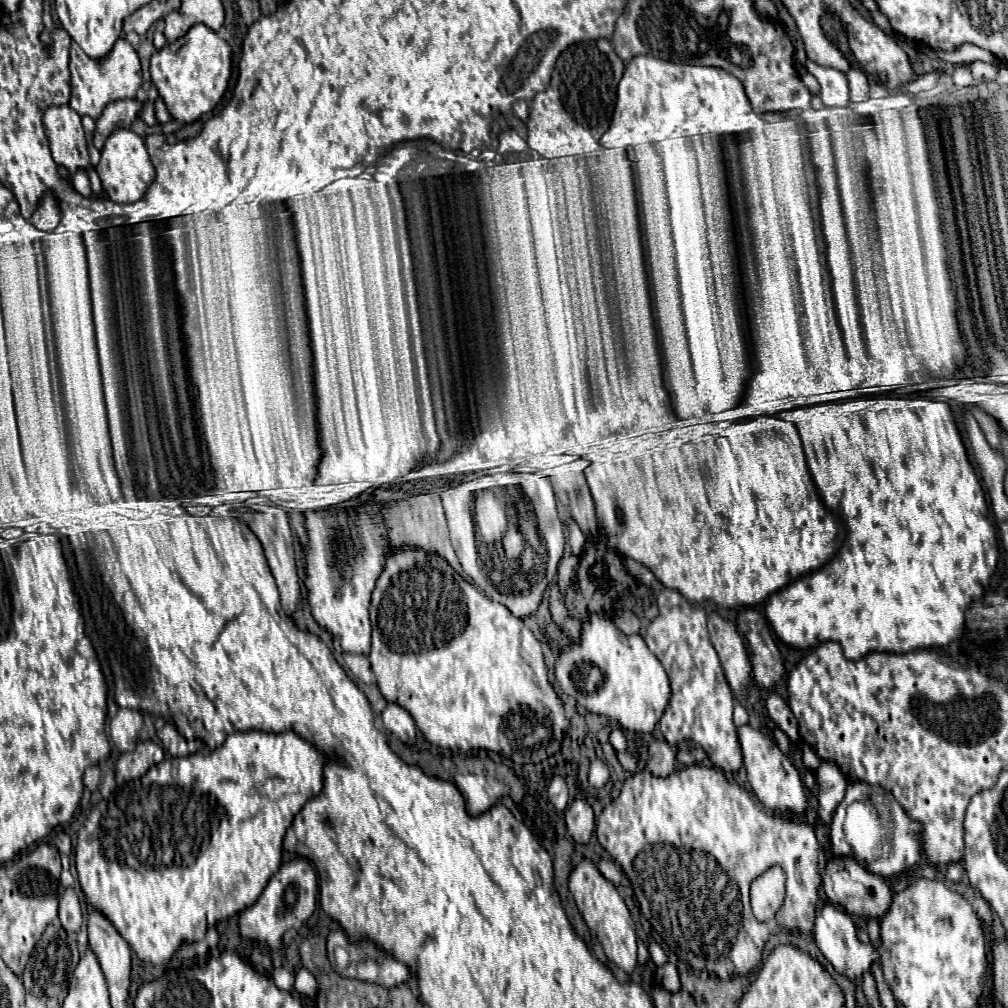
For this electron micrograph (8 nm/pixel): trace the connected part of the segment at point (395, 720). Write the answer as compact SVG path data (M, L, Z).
M394 702L388 704L382 714L382 724L388 732L392 732L394 736L398 736L400 740L404 742L414 742L416 740L416 724L412 720L412 716L402 708L402 706L396 706Z

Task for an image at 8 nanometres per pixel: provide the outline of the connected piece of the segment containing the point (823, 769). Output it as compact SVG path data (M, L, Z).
M822 762L820 768L816 770L816 780L818 780L818 788L820 788L820 792L818 792L818 800L820 800L818 820L822 824L828 824L832 820L836 806L844 798L848 782L834 762Z

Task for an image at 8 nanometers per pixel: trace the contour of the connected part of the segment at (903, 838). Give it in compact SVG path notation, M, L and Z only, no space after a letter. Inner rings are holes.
M890 798L892 806L892 836L890 836L890 850L888 856L882 860L874 860L864 864L866 868L878 876L890 878L900 874L906 868L912 868L920 858L920 824L912 822L900 804Z

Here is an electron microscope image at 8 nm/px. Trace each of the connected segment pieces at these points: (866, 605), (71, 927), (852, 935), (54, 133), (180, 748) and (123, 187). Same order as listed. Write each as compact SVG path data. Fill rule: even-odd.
M889 396L865 397L858 400L846 400L846 402L832 402L832 404L816 404L816 406L804 406L794 408L776 414L780 420L790 420L796 424L804 452L806 462L810 468L810 474L814 478L814 484L818 488L818 494L824 502L824 506L832 512L842 516L844 526L848 526L848 540L840 546L840 550L834 554L834 558L824 564L820 570L800 576L796 582L780 588L778 592L770 594L764 606L766 618L774 630L774 634L792 648L816 648L820 642L838 642L844 650L844 656L848 660L860 660L868 652L912 652L920 648L932 648L932 646L946 646L952 640L960 638L964 632L966 622L966 610L972 600L984 596L984 592L990 588L992 574L998 564L998 542L996 532L990 522L990 512L986 506L984 490L966 458L966 450L962 444L962 438L956 430L952 410L946 402L926 400L926 398L895 398Z
M66 888L64 896L62 896L62 904L64 904L64 908L58 912L62 928L68 934L76 934L80 930L80 926L82 926L82 910L80 910L78 896L76 896L76 892L72 888Z
M826 904L822 908L822 912L816 916L814 940L816 940L818 948L822 950L822 954L836 968L836 972L846 974L848 978L860 978L866 968L870 968L874 962L880 962L880 954L876 954L876 950L870 944L862 944L856 938L856 928L854 928L852 918L844 910L836 908L834 904Z
M50 106L44 112L42 122L56 164L66 166L72 174L78 168L88 168L90 156L86 148L84 128L76 110L72 110L70 106Z
M164 724L162 728L158 728L156 734L158 734L158 740L160 740L160 746L174 758L176 756L188 756L204 746L200 740L195 740L194 743L196 743L192 746L188 744L179 732L176 732L176 728L172 724Z
M120 128L120 130L116 130L108 136L108 140L104 142L104 148L102 148L100 154L102 156L100 156L100 164L96 166L96 172L102 180L106 196L112 202L118 202L118 204L138 202L146 194L146 188L154 180L154 166L148 158L144 140L138 134L134 134L132 130Z

